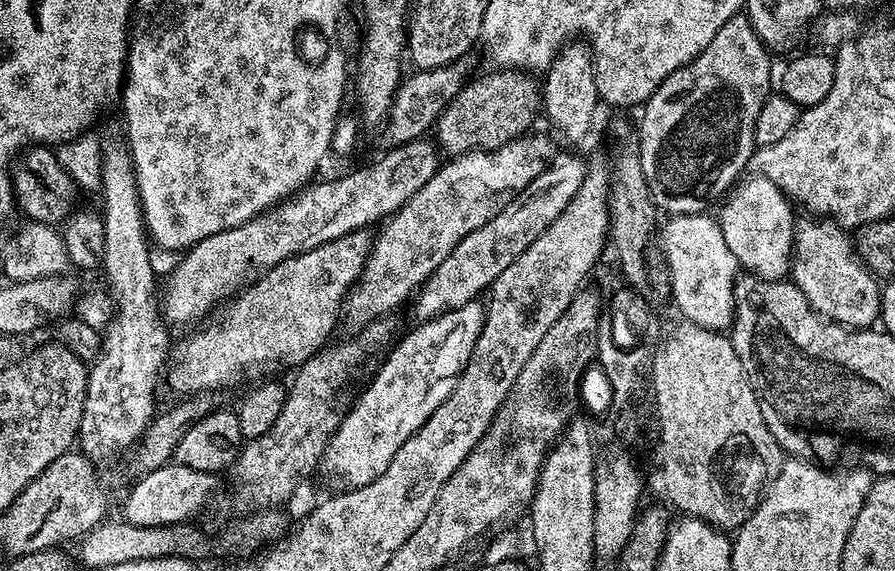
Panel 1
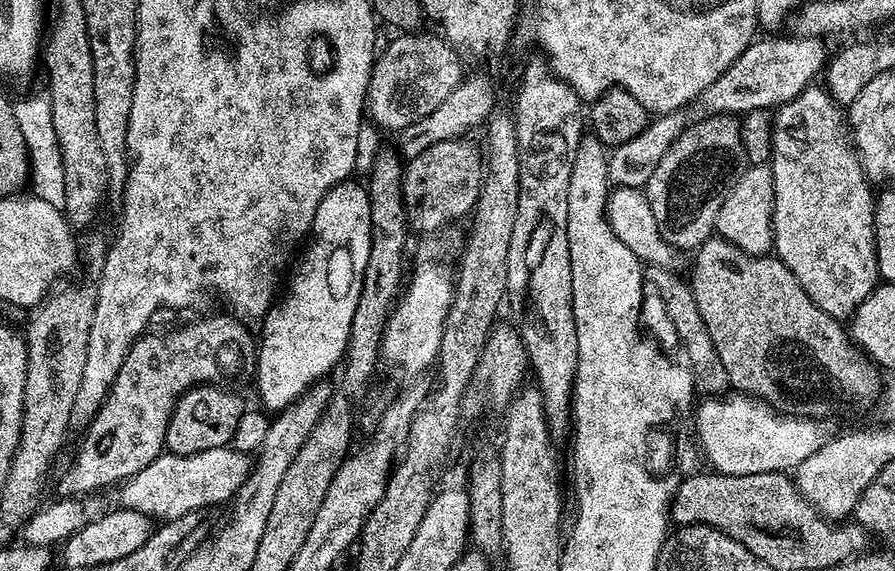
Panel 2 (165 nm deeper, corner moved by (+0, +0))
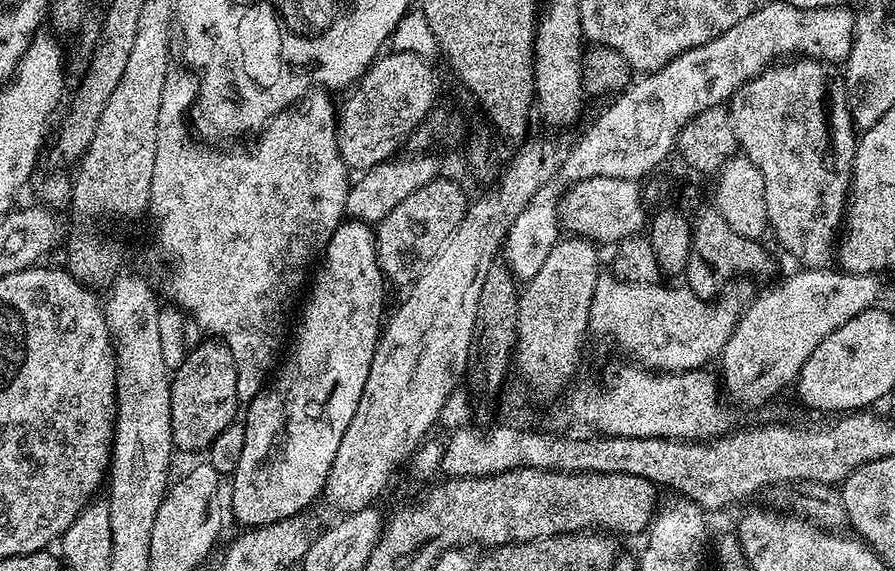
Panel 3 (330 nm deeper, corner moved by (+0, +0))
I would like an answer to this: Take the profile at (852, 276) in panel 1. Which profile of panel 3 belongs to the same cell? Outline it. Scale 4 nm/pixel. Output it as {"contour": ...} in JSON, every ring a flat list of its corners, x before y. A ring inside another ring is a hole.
{"contour":[[792,58,754,77,730,99,739,151,748,156,758,170,762,170,762,178,766,182,766,214,771,235,776,235,777,242,800,263,797,265,805,269,828,268,833,263,838,229,846,219,852,159,856,157,858,136,848,109,844,77,835,70,831,63,821,60]]}

